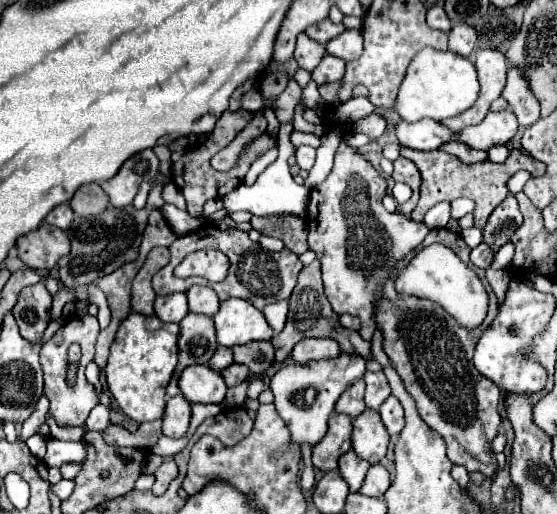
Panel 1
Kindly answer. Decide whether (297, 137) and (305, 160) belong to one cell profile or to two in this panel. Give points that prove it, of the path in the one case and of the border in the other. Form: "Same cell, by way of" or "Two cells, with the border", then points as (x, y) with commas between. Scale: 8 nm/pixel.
Two cells, with the border (295, 149), (298, 149), (300, 146), (303, 145), (310, 145), (317, 149)

